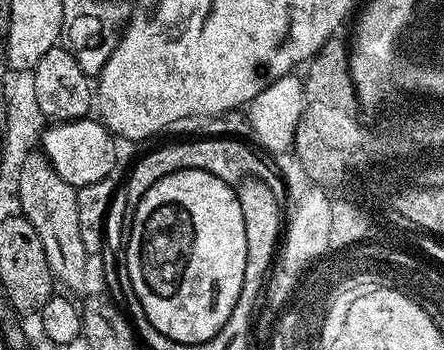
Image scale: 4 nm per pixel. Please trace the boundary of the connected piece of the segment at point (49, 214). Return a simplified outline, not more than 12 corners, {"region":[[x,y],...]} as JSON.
{"region":[[31,153],[19,179],[21,214],[50,272],[86,279],[78,192]]}

